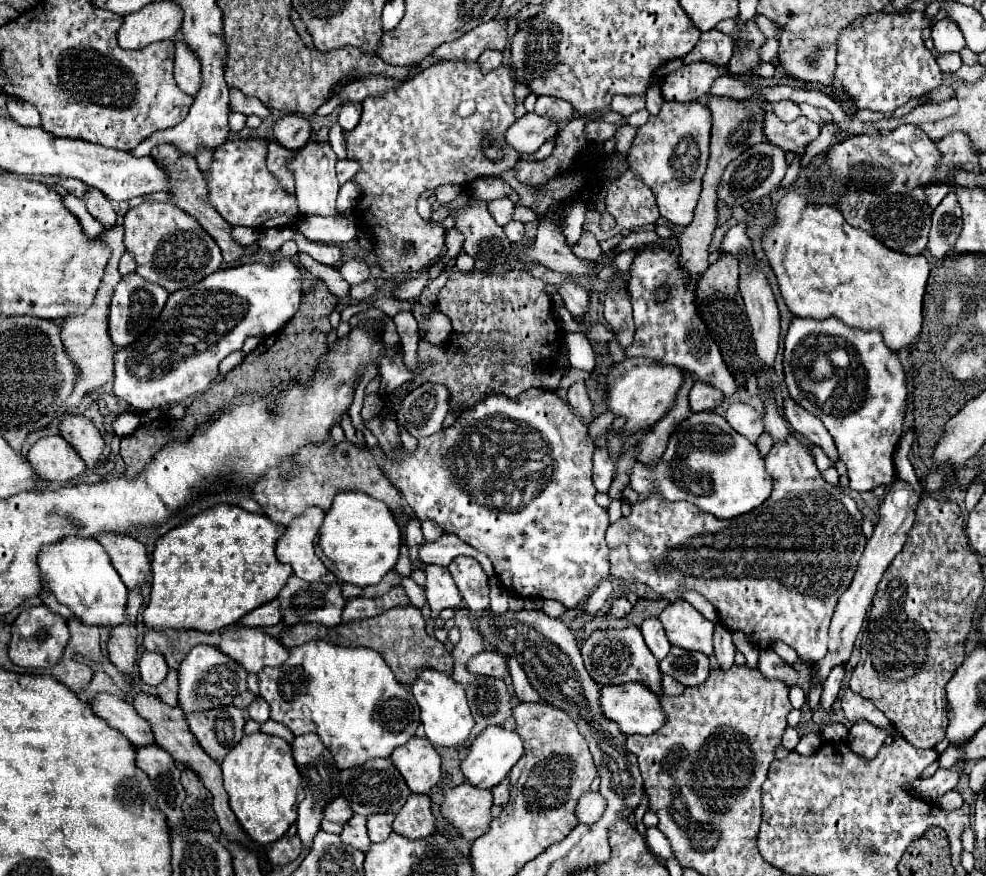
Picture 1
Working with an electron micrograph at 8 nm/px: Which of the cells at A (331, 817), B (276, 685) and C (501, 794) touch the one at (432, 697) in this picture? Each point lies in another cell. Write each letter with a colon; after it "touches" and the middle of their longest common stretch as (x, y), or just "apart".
A: apart
B: touches (416, 703)
C: apart

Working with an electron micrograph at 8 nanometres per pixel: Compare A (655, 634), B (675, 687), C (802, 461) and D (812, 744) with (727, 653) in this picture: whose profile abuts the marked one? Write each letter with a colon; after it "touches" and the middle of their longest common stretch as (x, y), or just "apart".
A: apart
B: apart
C: touches (725, 625)
D: apart

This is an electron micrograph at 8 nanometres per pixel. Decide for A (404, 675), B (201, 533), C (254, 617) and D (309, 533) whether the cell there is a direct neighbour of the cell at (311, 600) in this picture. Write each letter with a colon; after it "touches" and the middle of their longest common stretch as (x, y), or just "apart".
A: touches (316, 622)
B: touches (284, 585)
C: touches (280, 609)
D: touches (313, 581)

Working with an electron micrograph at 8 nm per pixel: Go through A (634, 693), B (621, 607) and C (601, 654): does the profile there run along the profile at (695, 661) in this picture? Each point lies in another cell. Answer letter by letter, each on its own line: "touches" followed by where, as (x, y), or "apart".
A: apart
B: apart
C: touches (659, 668)

